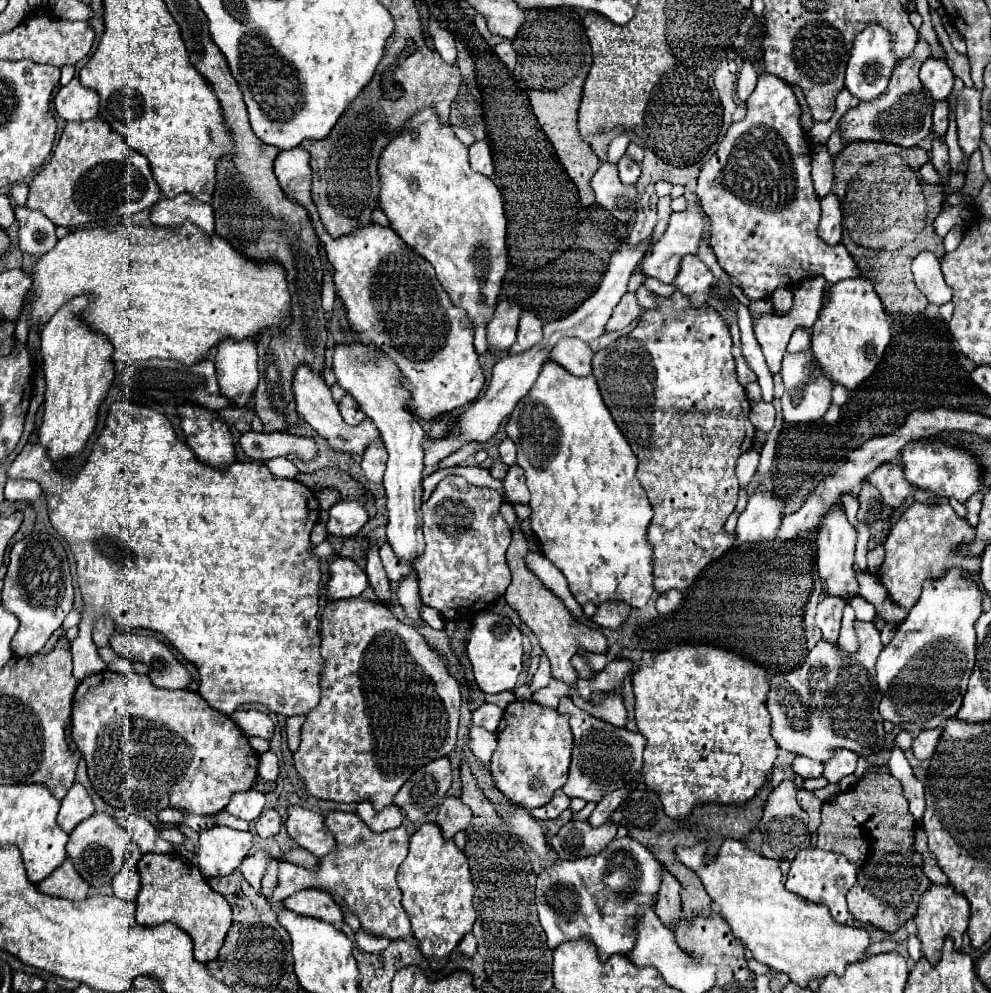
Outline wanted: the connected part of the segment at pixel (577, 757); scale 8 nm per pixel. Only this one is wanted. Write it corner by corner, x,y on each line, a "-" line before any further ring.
562,697
558,705
558,713
570,715
570,729
574,735
574,751
572,751
572,765
570,775
562,791
572,799
580,797
584,801
598,803
604,795
626,787
634,775
638,775
644,767
642,753
646,749
646,741
640,733
628,731
624,727
610,725
602,719
588,715
586,711
578,709
570,697

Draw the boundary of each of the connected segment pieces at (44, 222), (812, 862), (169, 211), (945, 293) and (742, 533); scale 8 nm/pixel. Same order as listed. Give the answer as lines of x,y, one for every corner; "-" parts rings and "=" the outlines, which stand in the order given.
16,207
16,217
20,221
20,251
42,257
58,243
56,225
44,217
40,211
28,207
=
804,849
794,861
788,871
786,889
812,901
830,907
830,913
836,923
848,923
850,911
846,907
846,893
856,881
856,867
844,857
822,849
=
182,193
174,199
164,197
152,207
150,219
154,225
172,229
180,229
186,221
190,221
206,235
214,233
214,207
210,203
202,203
192,193
=
916,253
912,259
912,273
918,291
922,291
930,303
944,305
952,299
952,289
946,285
940,269
940,259
934,253
=
756,491
738,517
736,525
736,541
738,543
762,543
774,541
780,527
782,501
770,493

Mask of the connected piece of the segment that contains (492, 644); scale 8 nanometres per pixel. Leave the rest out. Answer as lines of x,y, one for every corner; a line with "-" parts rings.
480,613
474,619
474,629
466,653
474,669
474,679
482,691
500,693
512,691
516,687
518,675
522,671
522,633
516,625
510,623
508,617
500,617
496,613

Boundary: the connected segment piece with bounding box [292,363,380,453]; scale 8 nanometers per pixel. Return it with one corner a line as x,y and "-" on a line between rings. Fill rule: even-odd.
308,363
296,365
294,379
292,379
292,393
294,393
294,399
296,399
296,411
298,411
298,415
304,417
304,421
320,437
324,437
332,449
338,449
338,451
344,451
344,453
364,453
364,449
368,449
370,443
380,441
380,431
376,429
376,425
374,425
372,419
366,419
364,423
360,423
356,427
348,425
342,419
342,415
338,413
338,403
332,399
330,389
328,389
324,377
320,373
316,373
312,369
312,365
308,365

